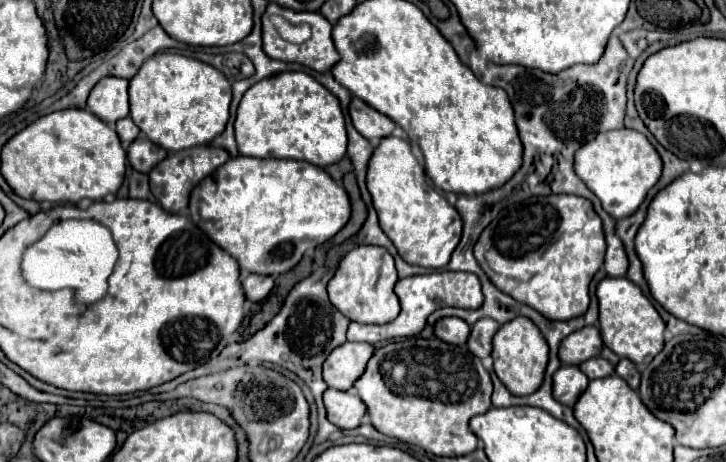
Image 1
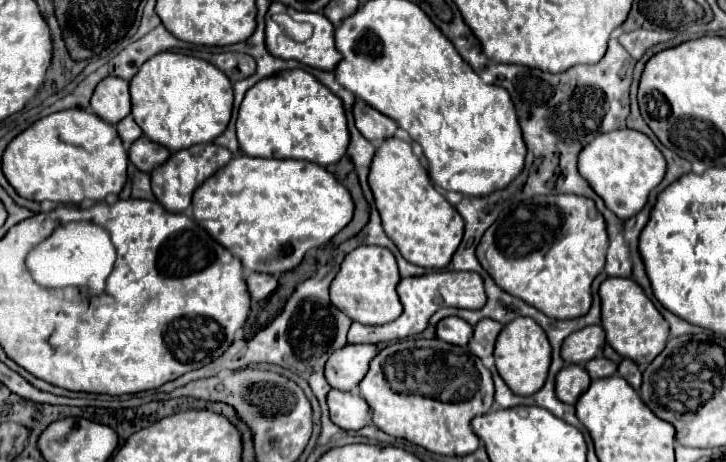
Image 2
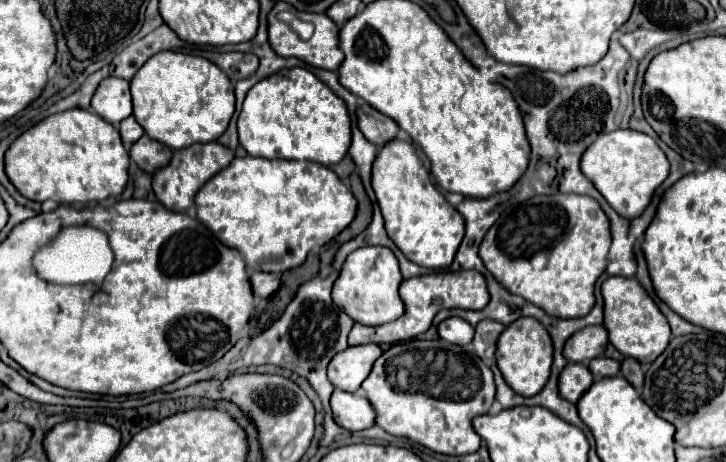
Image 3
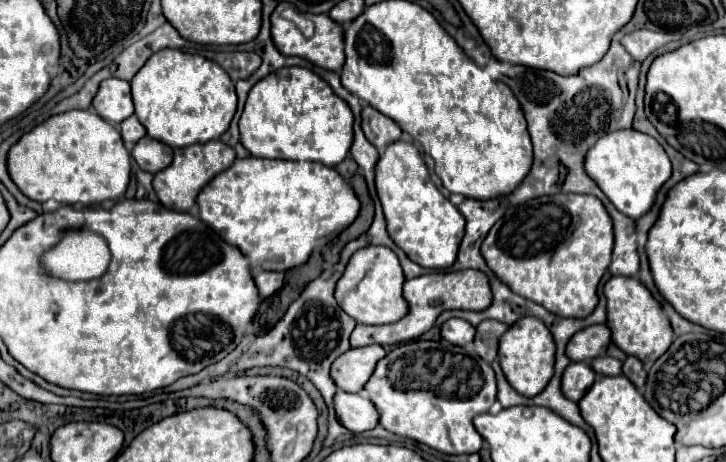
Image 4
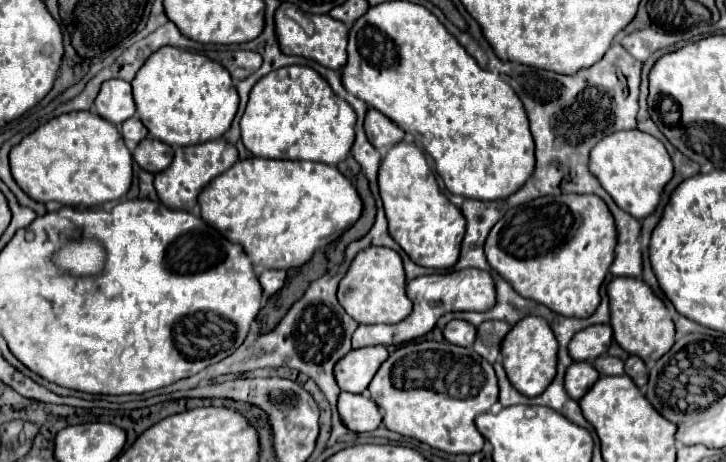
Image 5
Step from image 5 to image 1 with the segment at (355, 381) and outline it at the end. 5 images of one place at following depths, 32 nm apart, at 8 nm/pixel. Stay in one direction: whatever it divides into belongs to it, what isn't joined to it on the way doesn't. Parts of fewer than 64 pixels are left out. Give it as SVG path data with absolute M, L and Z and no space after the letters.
M344 342L340 348L334 348L324 362L324 382L336 390L350 390L354 380L364 372L372 352L372 344L360 342Z

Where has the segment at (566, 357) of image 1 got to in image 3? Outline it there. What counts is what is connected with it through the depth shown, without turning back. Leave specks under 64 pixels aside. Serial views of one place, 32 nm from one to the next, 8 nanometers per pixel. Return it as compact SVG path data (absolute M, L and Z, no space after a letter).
M586 326L572 334L564 344L564 358L568 362L584 362L604 354L608 344L608 332L604 326Z

